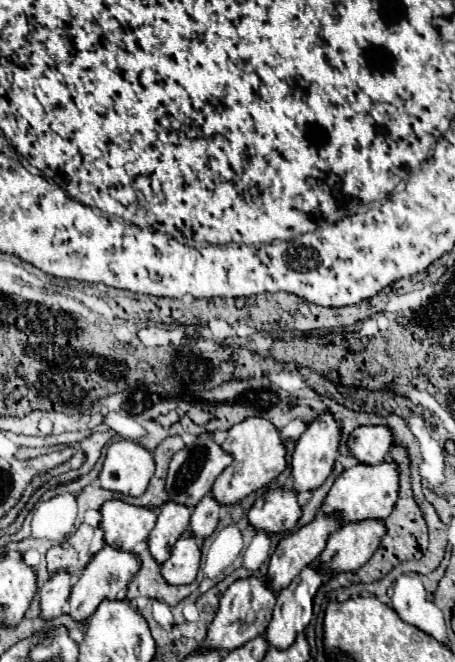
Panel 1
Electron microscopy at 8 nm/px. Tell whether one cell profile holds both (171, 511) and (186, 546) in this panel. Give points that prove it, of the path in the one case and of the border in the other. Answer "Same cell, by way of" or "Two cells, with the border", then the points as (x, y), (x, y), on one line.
Two cells, with the border (162, 565), (170, 557), (173, 545), (178, 541), (178, 538), (182, 536), (182, 534), (185, 534), (187, 531), (189, 531)

